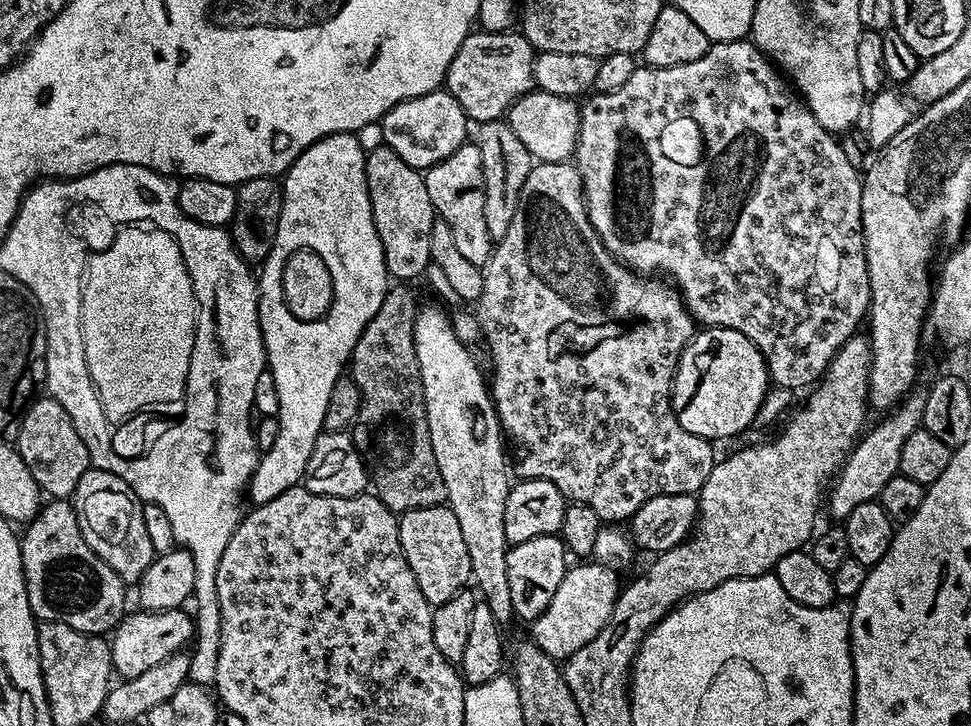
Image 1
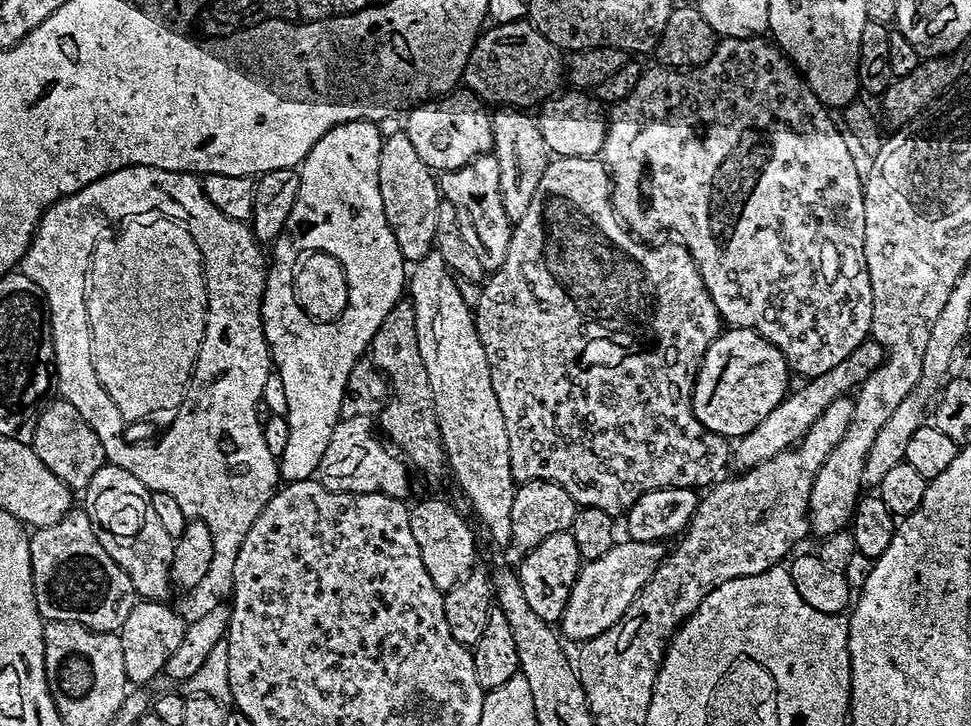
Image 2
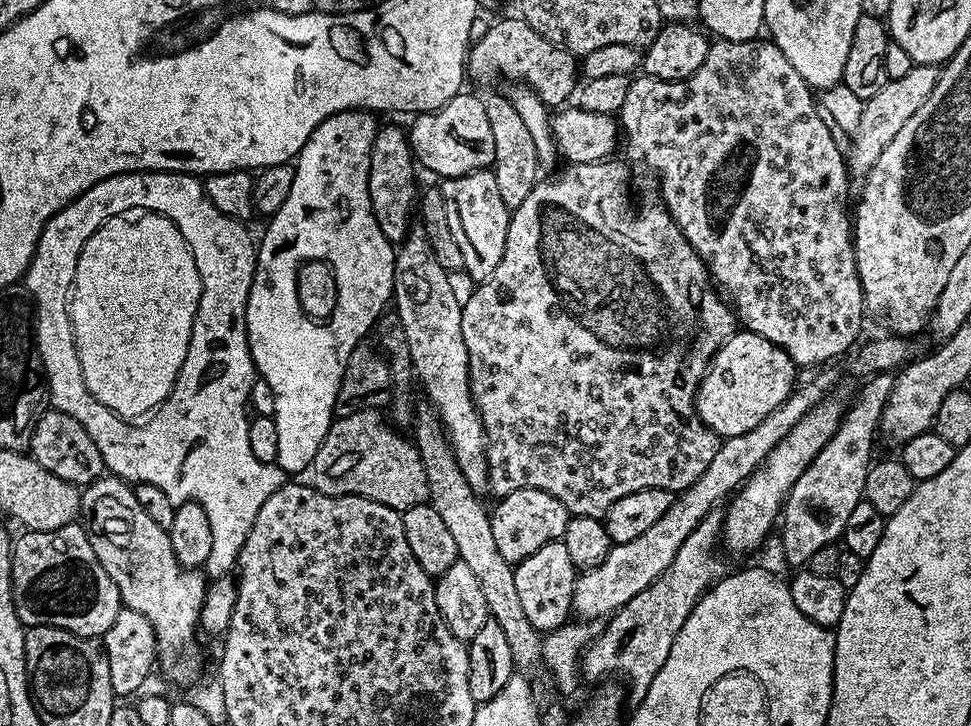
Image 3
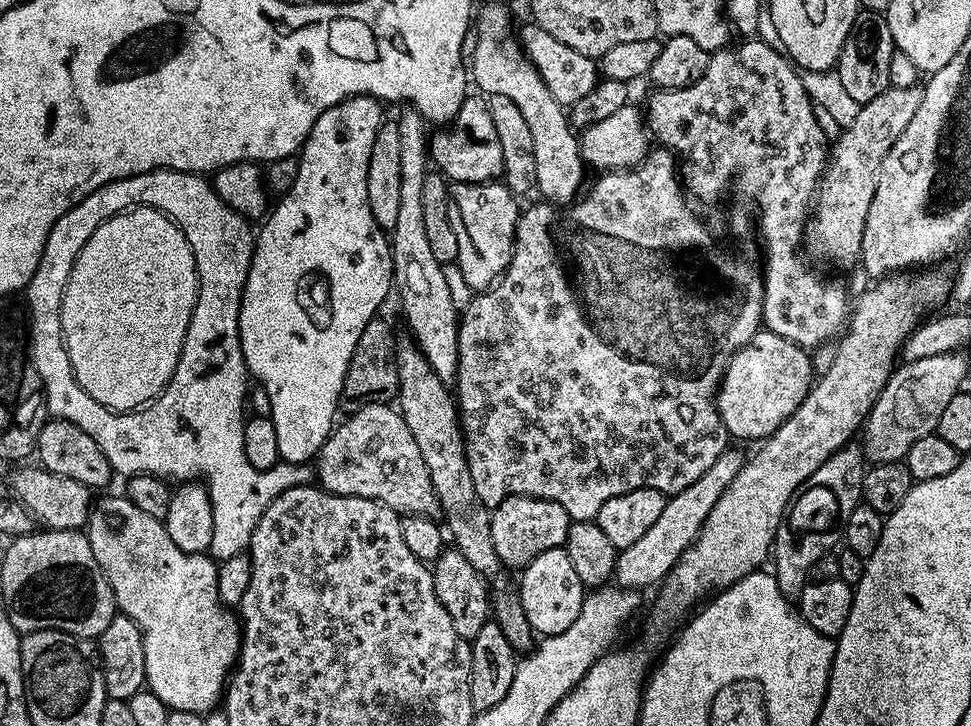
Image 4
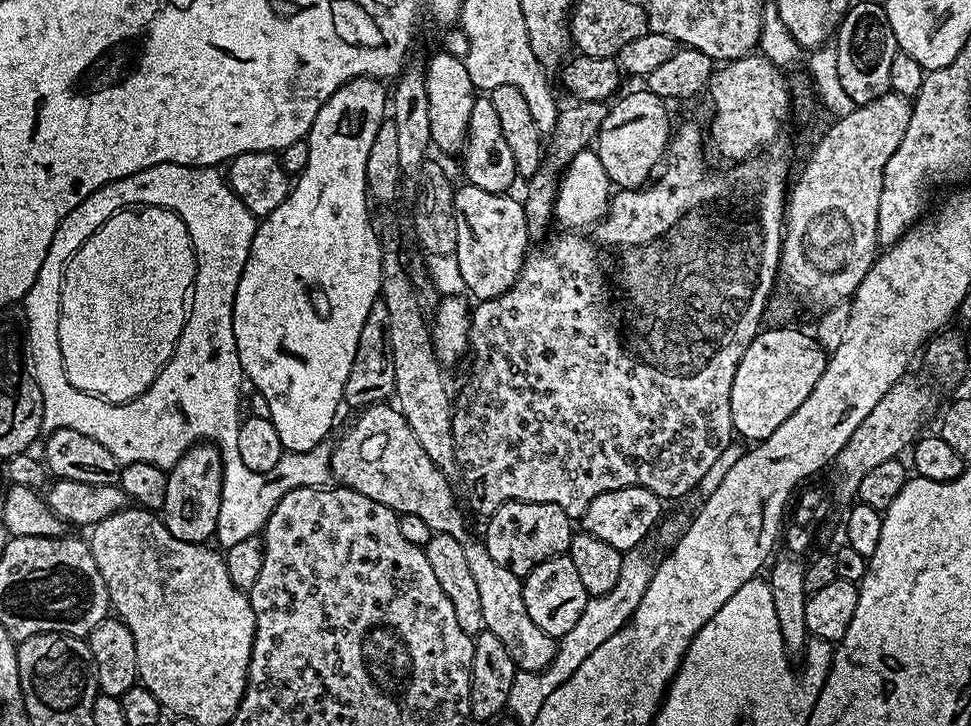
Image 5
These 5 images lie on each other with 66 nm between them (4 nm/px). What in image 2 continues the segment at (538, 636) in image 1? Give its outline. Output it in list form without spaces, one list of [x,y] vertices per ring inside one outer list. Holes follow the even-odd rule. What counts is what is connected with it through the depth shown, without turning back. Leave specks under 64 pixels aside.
[[[625,539],[623,543],[613,543],[599,558],[585,563],[576,575],[564,607],[564,615],[558,621],[558,628],[561,628],[559,631],[564,631],[575,642],[589,640],[610,630],[610,626],[614,626],[614,622],[618,622],[618,618],[626,614],[626,606],[634,602],[638,590],[646,586],[646,582],[666,555],[665,545],[660,542]]]

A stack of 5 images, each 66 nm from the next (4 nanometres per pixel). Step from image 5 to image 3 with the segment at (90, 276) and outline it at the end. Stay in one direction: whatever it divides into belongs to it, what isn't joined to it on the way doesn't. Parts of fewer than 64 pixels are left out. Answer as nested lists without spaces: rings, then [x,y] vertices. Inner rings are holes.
[[[128,212],[120,220],[112,220],[80,256],[80,276],[76,289],[70,293],[68,316],[76,320],[76,340],[80,340],[80,360],[84,360],[84,376],[92,384],[92,392],[100,396],[116,416],[129,422],[155,413],[176,385],[194,318],[198,314],[202,282],[194,257],[188,256],[184,240],[176,236],[176,228],[160,216],[144,216],[144,212]]]

